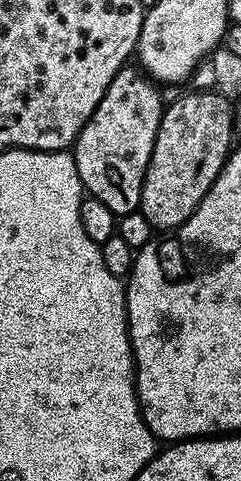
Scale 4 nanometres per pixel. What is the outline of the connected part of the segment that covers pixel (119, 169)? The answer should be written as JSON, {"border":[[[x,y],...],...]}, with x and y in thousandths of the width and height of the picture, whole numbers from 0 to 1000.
{"border":[[[515,141],[485,150],[485,158],[452,175],[419,216],[402,216],[386,241],[344,260],[324,287],[303,297],[311,347],[349,397],[373,410],[419,416],[419,424],[436,424],[436,432],[452,432],[452,441],[469,441],[485,449],[577,437],[602,358],[627,331],[643,285],[660,272],[660,254],[676,247],[685,227],[685,212],[660,206],[664,181],[589,143],[544,143]]]}

